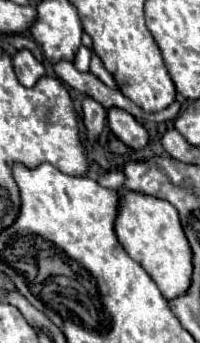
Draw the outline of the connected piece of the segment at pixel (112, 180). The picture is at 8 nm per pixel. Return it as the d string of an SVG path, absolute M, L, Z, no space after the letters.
M119 171L119 173L103 173L99 179L97 179L97 183L101 185L101 187L107 187L107 189L121 189L123 187L123 181L125 181L125 177L123 177L123 173Z

